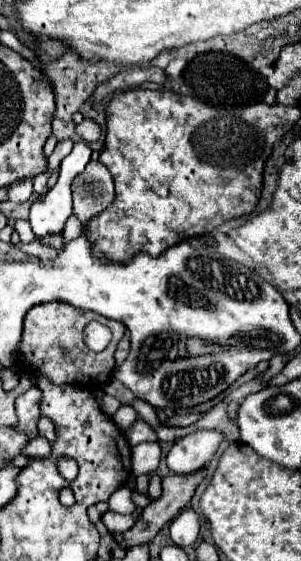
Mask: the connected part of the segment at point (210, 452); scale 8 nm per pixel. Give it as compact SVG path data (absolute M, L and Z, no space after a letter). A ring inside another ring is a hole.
M196 430L192 434L176 438L166 456L168 468L178 474L190 474L200 470L210 462L222 438L224 436L218 430Z

